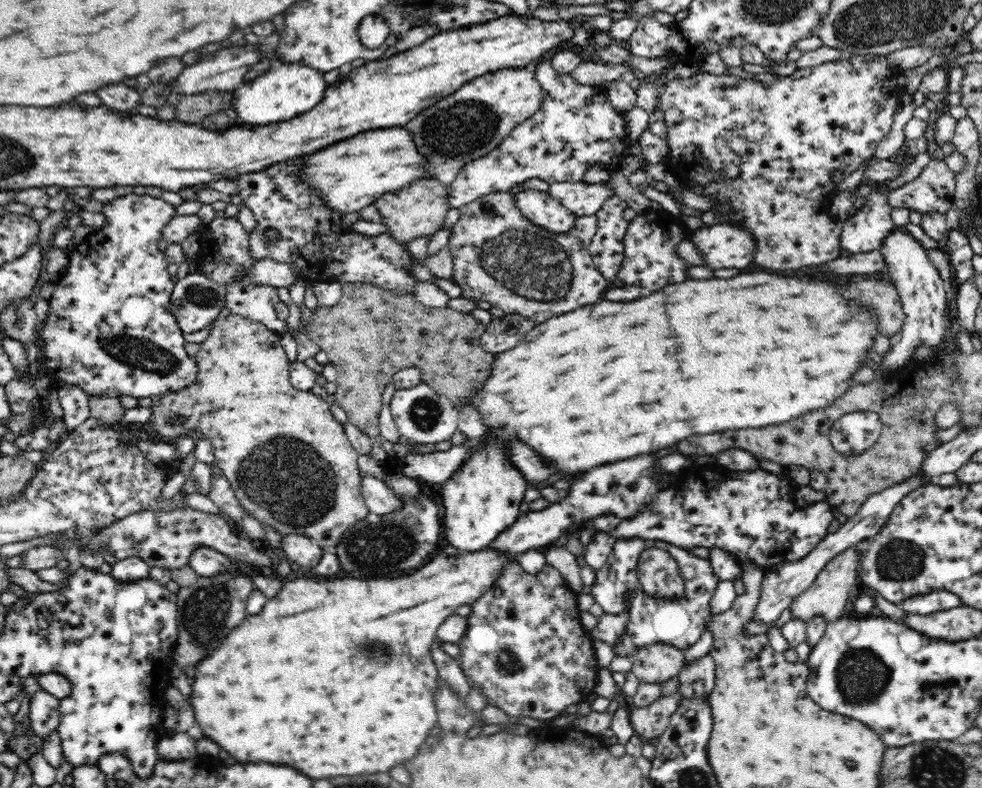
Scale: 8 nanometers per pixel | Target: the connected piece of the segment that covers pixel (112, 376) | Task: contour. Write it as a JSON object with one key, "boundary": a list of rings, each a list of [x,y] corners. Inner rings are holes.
{"boundary":[[[132,193],[126,196],[117,196],[114,200],[104,203],[101,213],[104,215],[104,226],[92,231],[83,243],[69,247],[69,266],[55,284],[56,290],[50,298],[50,316],[46,320],[44,332],[38,336],[38,341],[46,345],[45,365],[47,374],[52,376],[54,383],[63,380],[68,384],[75,384],[84,390],[89,397],[120,398],[121,396],[132,396],[135,399],[150,399],[188,388],[193,382],[196,382],[199,368],[195,357],[190,357],[186,353],[186,341],[183,338],[182,330],[176,317],[169,310],[175,284],[172,282],[172,276],[168,274],[169,264],[164,257],[164,252],[157,245],[161,238],[161,228],[164,228],[164,224],[168,224],[177,215],[176,208],[160,197],[153,197],[146,193],[143,195]]]}

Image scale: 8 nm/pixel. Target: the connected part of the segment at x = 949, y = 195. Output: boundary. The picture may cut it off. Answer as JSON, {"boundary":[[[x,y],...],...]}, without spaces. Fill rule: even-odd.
{"boundary":[[[932,157],[914,180],[889,192],[888,202],[892,208],[946,215],[955,202],[955,175],[945,159]]]}

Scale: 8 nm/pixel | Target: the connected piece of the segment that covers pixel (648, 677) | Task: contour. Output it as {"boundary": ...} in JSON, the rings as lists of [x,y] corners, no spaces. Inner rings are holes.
{"boundary":[[[654,643],[634,654],[631,673],[641,683],[662,684],[679,675],[684,665],[684,651],[666,643]]]}

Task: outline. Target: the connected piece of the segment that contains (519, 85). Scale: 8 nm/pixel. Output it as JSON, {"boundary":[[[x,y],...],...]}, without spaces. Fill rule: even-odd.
{"boundary":[[[537,64],[486,73],[463,84],[454,94],[434,103],[408,121],[407,128],[427,160],[427,174],[447,186],[466,162],[494,150],[516,124],[540,108],[545,92],[536,76]]]}

